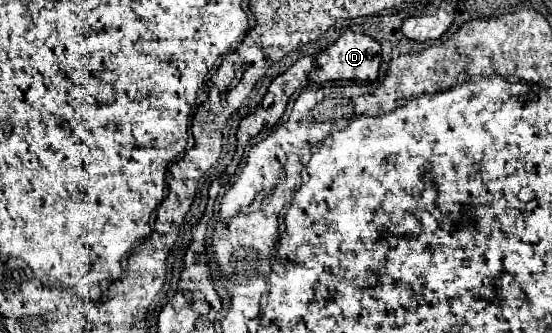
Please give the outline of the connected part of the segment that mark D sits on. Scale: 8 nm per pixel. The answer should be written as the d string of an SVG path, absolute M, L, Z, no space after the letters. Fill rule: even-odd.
M353 31L343 33L333 45L323 49L317 55L305 55L303 59L295 61L293 65L293 85L323 85L327 81L339 81L339 79L359 79L359 81L375 81L379 75L379 63L381 63L381 45L367 37Z

